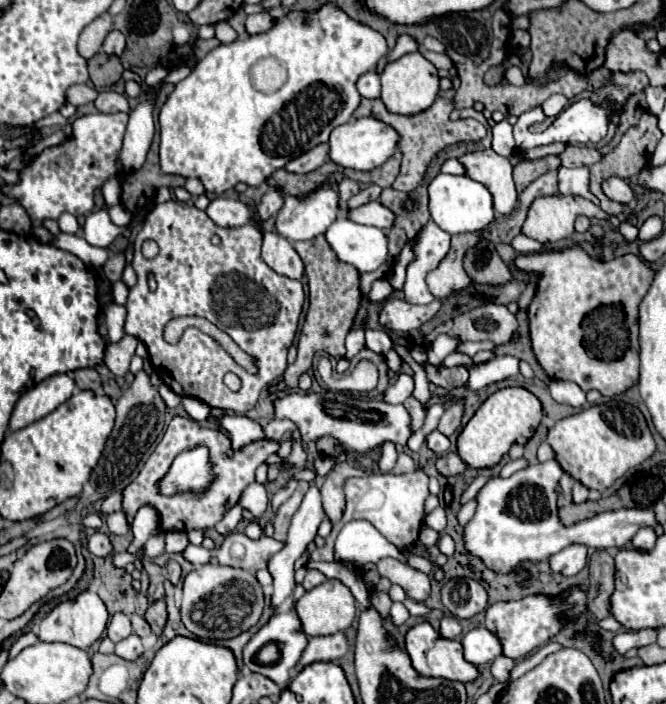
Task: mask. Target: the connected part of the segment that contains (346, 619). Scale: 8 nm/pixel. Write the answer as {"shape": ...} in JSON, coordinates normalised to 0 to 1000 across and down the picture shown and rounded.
{"shape":[[[492,822],[480,834],[456,842],[444,857],[444,871],[459,902],[502,902],[529,888],[535,876],[535,851],[514,825]]]}

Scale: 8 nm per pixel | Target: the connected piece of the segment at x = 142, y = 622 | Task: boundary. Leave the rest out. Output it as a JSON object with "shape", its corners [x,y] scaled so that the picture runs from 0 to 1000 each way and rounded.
{"shape":[[[198,874],[198,893],[201,893],[201,899],[210,902],[210,905],[225,902],[225,888],[222,888],[219,879],[210,876],[210,874]]]}

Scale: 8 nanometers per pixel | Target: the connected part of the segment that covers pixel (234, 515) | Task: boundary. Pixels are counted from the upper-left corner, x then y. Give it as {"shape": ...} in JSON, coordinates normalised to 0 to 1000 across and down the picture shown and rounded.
{"shape":[[[354,714],[354,717],[351,717],[351,720],[336,732],[336,737],[324,746],[324,754],[327,754],[327,757],[333,757],[333,760],[345,757],[345,754],[354,749],[354,743],[363,737],[363,726],[366,726],[366,723]]]}

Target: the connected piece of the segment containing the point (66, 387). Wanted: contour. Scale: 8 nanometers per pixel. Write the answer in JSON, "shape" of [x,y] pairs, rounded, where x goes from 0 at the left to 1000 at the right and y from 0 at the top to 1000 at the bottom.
{"shape":[[[78,533],[72,538],[66,538],[60,547],[54,547],[51,553],[39,555],[15,592],[15,612],[27,612],[63,592],[69,592],[72,587],[78,587],[87,575],[93,575],[108,558],[114,555],[111,538],[96,533]]]}

